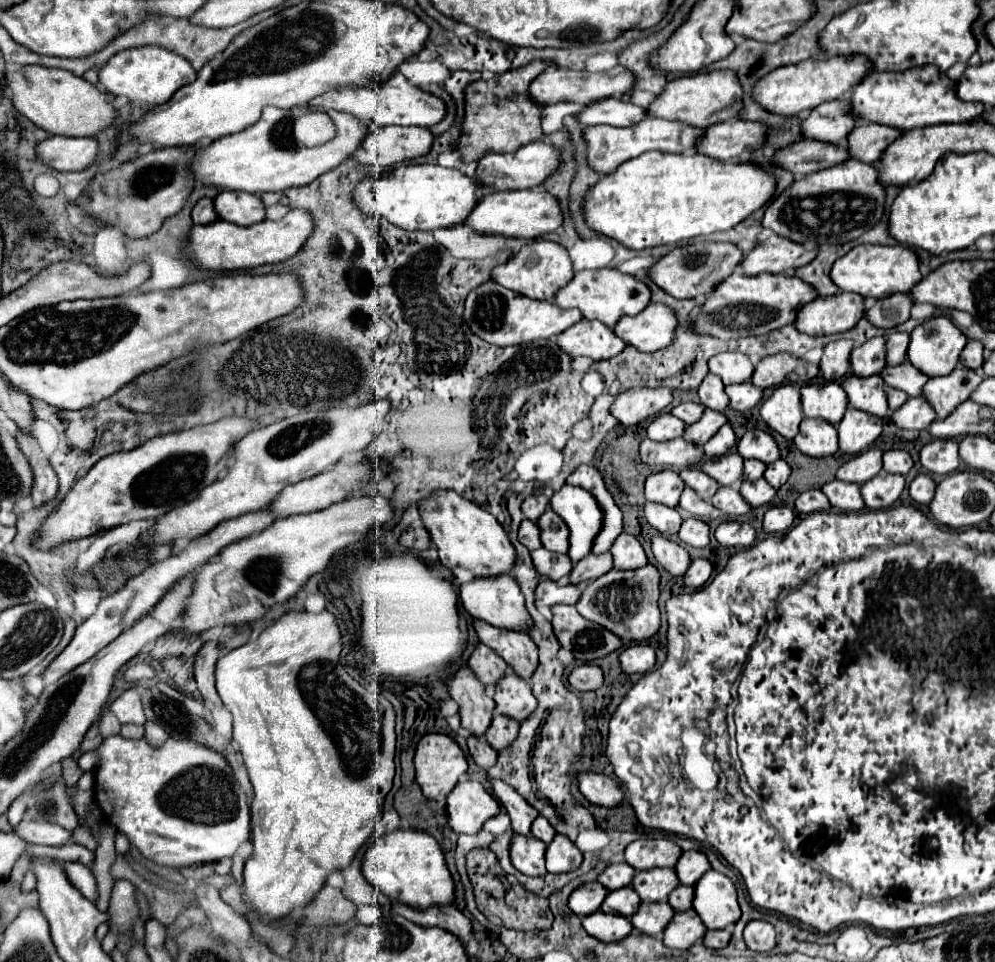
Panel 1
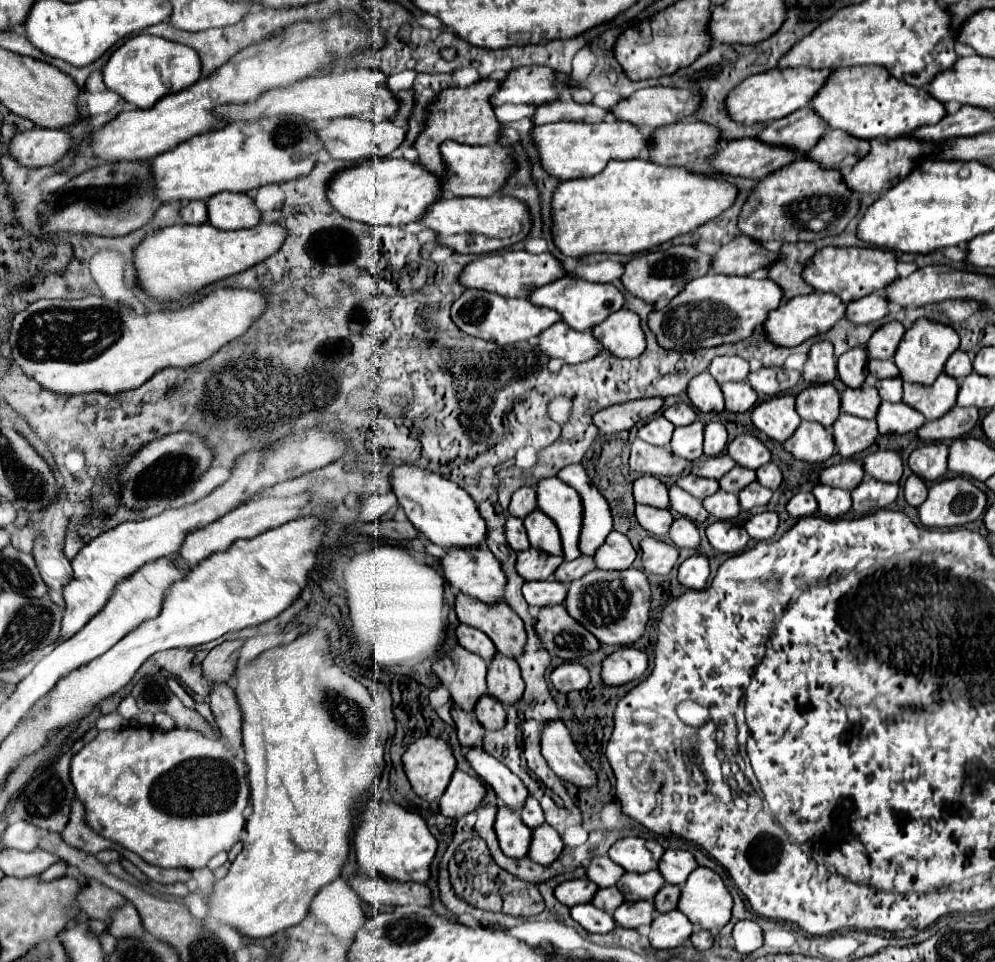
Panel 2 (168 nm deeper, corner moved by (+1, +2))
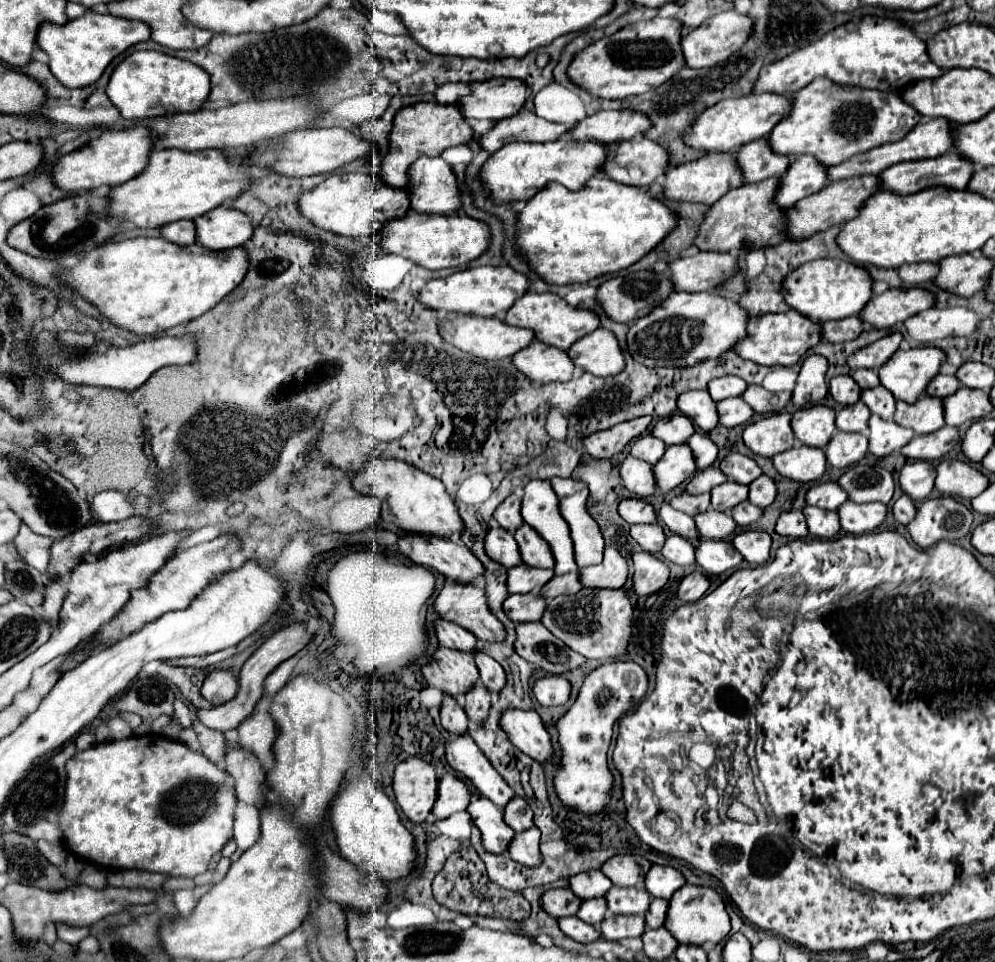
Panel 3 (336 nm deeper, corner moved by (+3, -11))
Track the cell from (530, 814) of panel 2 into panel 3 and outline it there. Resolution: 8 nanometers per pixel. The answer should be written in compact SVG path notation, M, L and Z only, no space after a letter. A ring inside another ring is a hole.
M517 795L505 805L503 813L505 813L505 823L507 823L515 833L519 833L519 831L523 831L523 829L529 829L529 827L533 825L531 807L527 805L525 799L521 799L521 797L517 797Z

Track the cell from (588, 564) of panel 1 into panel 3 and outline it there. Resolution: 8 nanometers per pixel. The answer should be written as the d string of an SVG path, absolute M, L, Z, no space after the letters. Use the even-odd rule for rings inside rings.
M567 573L567 575L551 577L551 581L547 581L547 585L543 585L541 595L547 599L547 597L571 595L571 593L577 593L579 589L581 589L581 585L579 585L577 573Z

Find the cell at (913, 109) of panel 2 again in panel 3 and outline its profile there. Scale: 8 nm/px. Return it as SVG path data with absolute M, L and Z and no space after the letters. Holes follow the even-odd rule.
M817 77L811 85L795 93L791 101L789 115L781 119L767 137L771 151L787 157L811 155L823 165L839 165L857 153L901 141L921 119L897 93L835 85L827 81L827 77Z

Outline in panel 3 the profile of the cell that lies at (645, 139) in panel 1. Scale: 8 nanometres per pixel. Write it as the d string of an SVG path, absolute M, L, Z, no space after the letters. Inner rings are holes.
M559 137L547 143L511 143L495 151L479 171L481 185L487 189L491 201L505 205L511 201L529 201L547 181L559 181L567 189L581 189L607 159L607 147L593 141L571 141Z

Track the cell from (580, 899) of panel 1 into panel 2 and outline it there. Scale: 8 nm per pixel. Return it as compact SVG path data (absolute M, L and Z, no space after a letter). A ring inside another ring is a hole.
M569 880L569 882L563 882L555 888L555 896L559 902L563 902L565 906L573 908L577 904L587 904L593 900L595 892L599 890L597 884L593 884L591 880Z

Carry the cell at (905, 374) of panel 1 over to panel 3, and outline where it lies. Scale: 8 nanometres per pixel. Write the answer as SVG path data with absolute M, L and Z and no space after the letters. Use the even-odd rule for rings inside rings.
M857 369L855 373L851 373L851 377L855 379L855 383L861 389L871 389L871 387L877 387L879 385L877 373L875 371L869 371L869 369Z

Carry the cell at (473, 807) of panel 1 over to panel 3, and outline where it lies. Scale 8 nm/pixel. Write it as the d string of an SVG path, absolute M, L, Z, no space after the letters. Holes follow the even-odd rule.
M445 773L439 777L437 801L433 805L433 815L439 819L447 819L457 811L465 811L471 801L471 793L463 781L459 781L453 773Z

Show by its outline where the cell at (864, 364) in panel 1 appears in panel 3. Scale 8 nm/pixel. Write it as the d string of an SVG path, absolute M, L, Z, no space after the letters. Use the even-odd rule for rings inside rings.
M843 375L843 377L835 377L829 381L829 395L841 403L841 405L851 405L859 401L859 385L855 385L851 375Z

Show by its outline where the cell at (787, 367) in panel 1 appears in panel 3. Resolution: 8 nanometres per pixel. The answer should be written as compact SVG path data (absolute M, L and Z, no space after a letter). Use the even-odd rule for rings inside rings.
M759 385L747 387L747 391L745 391L741 397L743 397L743 401L745 401L757 415L765 415L765 413L775 411L775 407L773 407L773 393L769 393L767 389L763 389L763 387L759 387Z

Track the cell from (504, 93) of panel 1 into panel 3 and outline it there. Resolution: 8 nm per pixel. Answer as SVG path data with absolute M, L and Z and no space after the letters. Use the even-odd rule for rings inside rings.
M413 103L407 107L401 107L393 117L393 127L389 131L389 151L379 167L379 181L393 189L403 189L407 185L407 165L411 161L427 155L437 157L447 147L453 145L465 145L473 139L471 127L463 121L459 115L459 107L455 105L439 105L439 103Z

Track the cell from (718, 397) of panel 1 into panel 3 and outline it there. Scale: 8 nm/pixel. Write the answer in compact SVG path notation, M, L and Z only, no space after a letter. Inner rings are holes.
M687 391L681 393L677 399L677 407L683 415L695 421L703 431L711 431L717 425L717 409L711 401L711 395L707 391Z

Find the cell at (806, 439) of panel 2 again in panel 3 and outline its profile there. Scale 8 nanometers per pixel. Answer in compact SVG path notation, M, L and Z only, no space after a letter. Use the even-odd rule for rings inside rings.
M807 445L793 447L789 451L783 451L775 457L771 457L775 469L779 475L799 481L799 483L809 483L809 481L819 481L825 473L825 453L823 449L811 449Z

